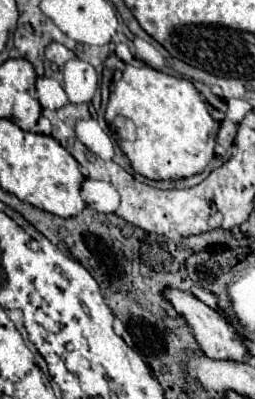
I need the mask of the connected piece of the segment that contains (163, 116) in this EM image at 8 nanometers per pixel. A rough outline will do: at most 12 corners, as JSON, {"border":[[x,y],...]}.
{"border":[[127,65],[105,121],[135,173],[201,173],[215,121],[189,79]]}

